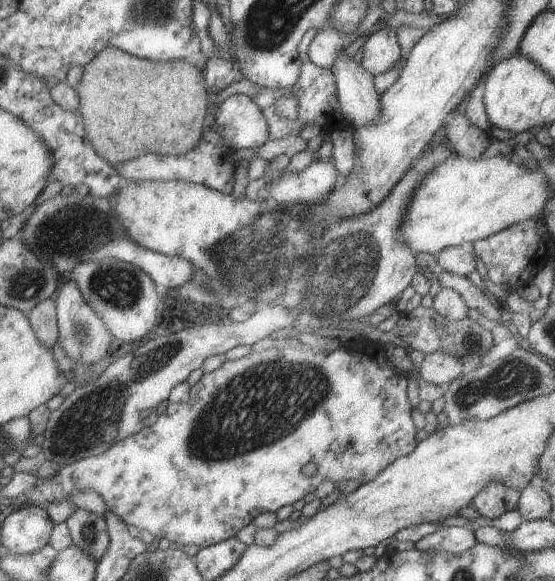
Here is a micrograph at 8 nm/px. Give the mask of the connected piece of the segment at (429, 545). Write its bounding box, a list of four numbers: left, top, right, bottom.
[415,525,478,554]

